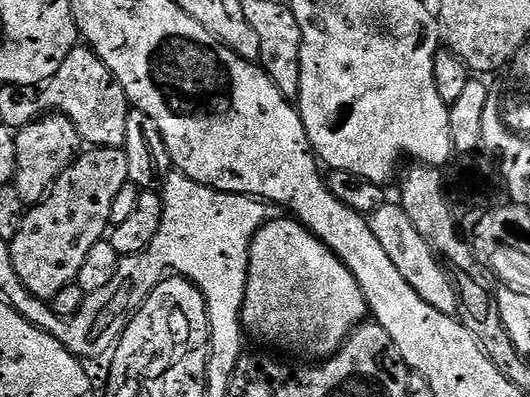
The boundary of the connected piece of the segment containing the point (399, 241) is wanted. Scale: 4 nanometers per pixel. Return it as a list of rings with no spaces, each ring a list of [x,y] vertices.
[[[385,203],[367,214],[367,219],[370,231],[374,231],[374,239],[378,239],[386,255],[390,255],[390,263],[398,267],[398,275],[402,275],[402,279],[406,279],[406,283],[410,283],[410,287],[414,287],[414,291],[422,295],[422,299],[426,299],[430,307],[434,307],[434,311],[455,314],[456,289],[452,285],[452,278],[448,276],[448,270],[444,268],[435,251],[428,246],[426,239],[418,235],[404,208],[398,203]]]

